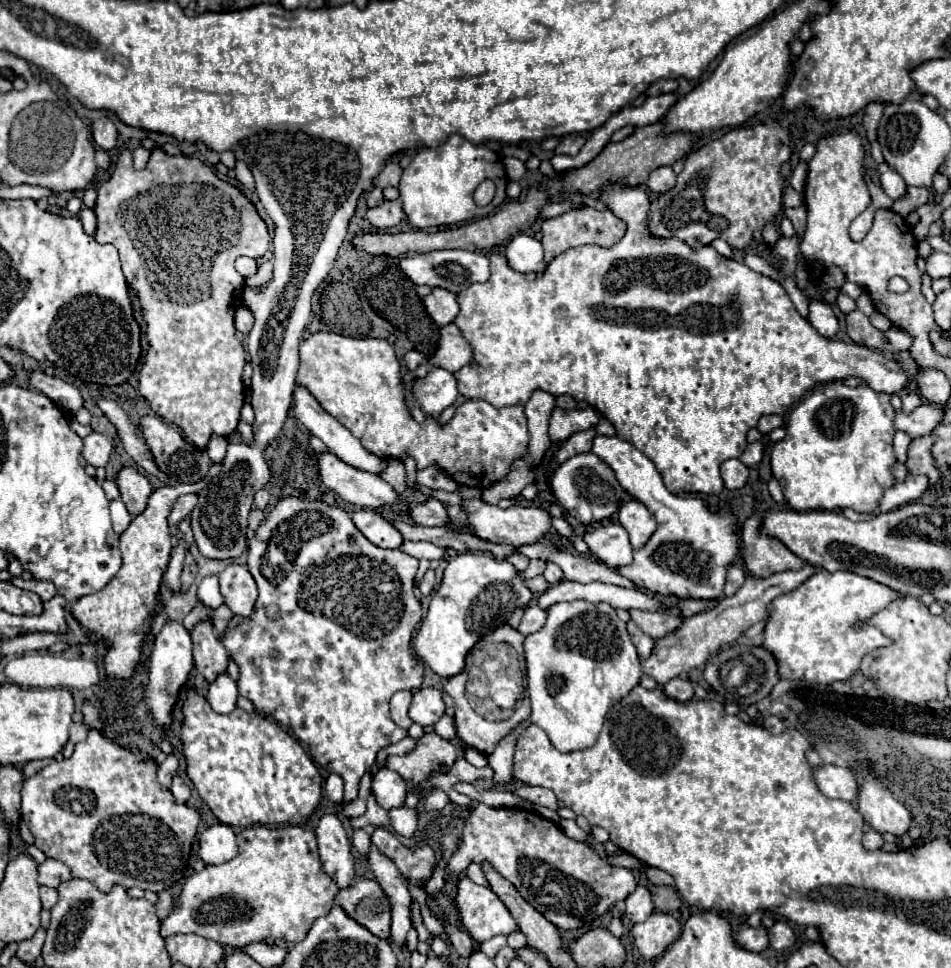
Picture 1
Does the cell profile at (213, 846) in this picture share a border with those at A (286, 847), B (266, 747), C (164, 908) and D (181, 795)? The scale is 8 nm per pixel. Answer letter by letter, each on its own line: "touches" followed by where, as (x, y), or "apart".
A: touches (232, 858)
B: touches (228, 824)
C: apart
D: apart

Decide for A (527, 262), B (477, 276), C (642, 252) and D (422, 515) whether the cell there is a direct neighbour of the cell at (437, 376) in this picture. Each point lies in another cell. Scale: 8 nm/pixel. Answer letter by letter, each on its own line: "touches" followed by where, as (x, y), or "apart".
A: apart
B: apart
C: touches (456, 382)
D: apart

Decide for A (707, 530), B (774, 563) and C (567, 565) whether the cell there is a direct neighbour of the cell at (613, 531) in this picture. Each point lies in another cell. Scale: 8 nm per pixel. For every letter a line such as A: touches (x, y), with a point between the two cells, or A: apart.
A: touches (629, 563)
B: apart
C: touches (604, 562)

